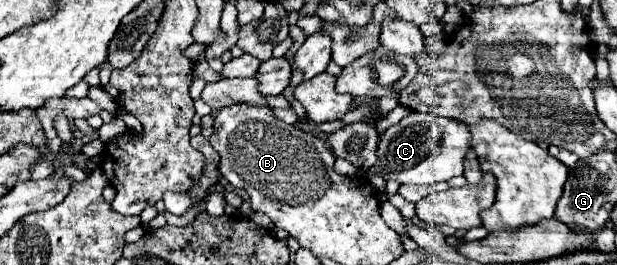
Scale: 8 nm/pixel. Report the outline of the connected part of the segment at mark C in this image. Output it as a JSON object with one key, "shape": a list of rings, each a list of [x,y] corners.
{"shape":[[[411,112],[399,124],[387,128],[381,134],[373,174],[383,176],[385,180],[395,180],[399,184],[435,184],[453,176],[461,176],[465,170],[465,156],[471,150],[469,140],[469,126],[457,120]]]}

